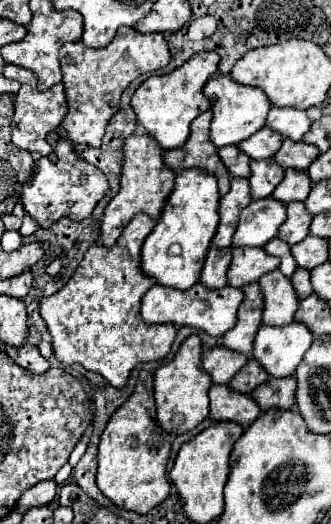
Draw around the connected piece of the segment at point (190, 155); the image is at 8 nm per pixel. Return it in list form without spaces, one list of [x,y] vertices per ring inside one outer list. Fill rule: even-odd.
[[[210,110],[200,114],[192,122],[192,130],[190,130],[190,136],[184,142],[184,146],[174,148],[174,150],[166,150],[164,162],[174,172],[180,172],[186,168],[206,168],[208,172],[212,172],[218,178],[218,188],[220,188],[220,194],[224,196],[230,190],[232,176],[226,170],[224,162],[220,160],[218,148],[210,142],[210,136],[208,136],[210,122],[212,122]]]

